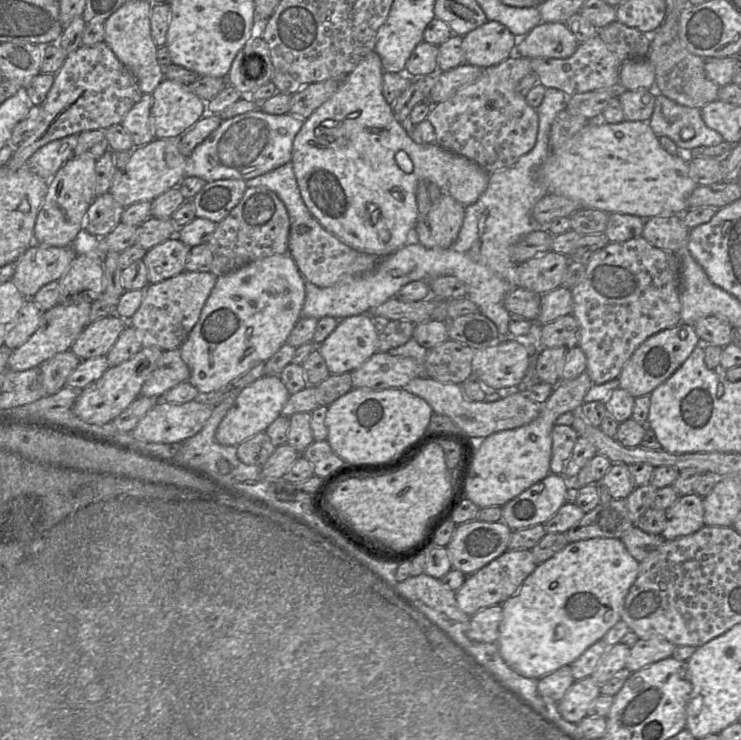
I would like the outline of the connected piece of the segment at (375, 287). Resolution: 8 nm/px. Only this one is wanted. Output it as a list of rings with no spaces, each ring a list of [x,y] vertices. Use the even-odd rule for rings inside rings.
[[[546,88],[546,92],[545,92],[543,101],[540,104],[540,106],[536,109],[537,114],[539,116],[539,129],[538,129],[537,141],[536,141],[535,146],[527,154],[521,156],[515,164],[508,166],[504,169],[490,172],[489,183],[488,183],[486,190],[483,192],[483,194],[480,196],[480,198],[475,203],[470,204],[465,207],[465,217],[464,217],[462,227],[460,229],[460,232],[459,232],[459,235],[458,235],[456,241],[450,247],[444,248],[444,249],[443,248],[427,248],[417,241],[417,236],[416,236],[416,232],[415,232],[415,234],[412,235],[412,239],[409,240],[409,242],[405,246],[403,246],[402,248],[400,248],[399,250],[397,250],[396,252],[394,252],[393,254],[391,254],[389,256],[381,257],[381,259],[379,259],[379,261],[377,262],[376,266],[369,272],[365,272],[361,275],[345,275],[336,284],[334,284],[333,286],[330,286],[330,287],[326,287],[326,288],[320,288],[320,287],[317,287],[314,284],[312,284],[310,281],[305,281],[305,301],[304,301],[302,311],[301,311],[301,317],[313,317],[313,318],[316,318],[319,320],[322,317],[331,316],[331,317],[334,317],[334,318],[337,318],[338,320],[340,320],[340,319],[343,319],[343,318],[346,318],[349,316],[353,316],[353,315],[369,313],[369,311],[372,308],[375,308],[376,306],[379,306],[382,303],[384,303],[385,301],[387,301],[388,299],[395,297],[396,294],[398,293],[398,291],[409,282],[412,282],[415,280],[421,280],[421,279],[430,282],[435,277],[438,277],[441,275],[451,275],[451,276],[457,277],[465,284],[466,296],[464,296],[464,297],[467,297],[469,300],[471,300],[473,303],[475,303],[478,307],[479,312],[482,313],[483,315],[485,315],[487,318],[489,318],[496,325],[500,335],[501,336],[508,335],[509,334],[508,324],[509,324],[509,319],[510,319],[511,314],[505,308],[504,300],[505,300],[505,297],[512,290],[514,290],[515,288],[518,287],[518,271],[517,271],[518,264],[516,264],[512,261],[511,256],[510,256],[510,248],[514,244],[516,244],[526,234],[537,231],[540,228],[544,228],[544,227],[540,227],[540,225],[536,222],[536,220],[533,217],[533,209],[534,209],[535,204],[541,198],[543,198],[544,196],[546,196],[548,194],[548,191],[543,186],[543,184],[541,184],[540,182],[537,181],[537,170],[540,168],[540,166],[543,165],[543,163],[545,162],[545,160],[548,158],[548,156],[550,154],[549,135],[550,135],[551,126],[552,126],[554,119],[557,117],[557,115],[562,110],[567,108],[568,98],[569,98],[569,96],[567,96],[562,90],[559,90],[556,88]]]

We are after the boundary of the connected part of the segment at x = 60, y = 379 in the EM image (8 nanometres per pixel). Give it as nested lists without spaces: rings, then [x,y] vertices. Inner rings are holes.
[[[70,349],[56,354],[54,357],[42,363],[39,373],[39,383],[46,396],[51,396],[66,386],[68,376],[81,363]]]

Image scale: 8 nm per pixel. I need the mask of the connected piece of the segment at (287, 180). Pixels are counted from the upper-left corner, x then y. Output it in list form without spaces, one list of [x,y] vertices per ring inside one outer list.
[[[292,162],[246,181],[248,187],[265,186],[277,194],[288,211],[290,226],[304,224],[312,216],[300,193]]]

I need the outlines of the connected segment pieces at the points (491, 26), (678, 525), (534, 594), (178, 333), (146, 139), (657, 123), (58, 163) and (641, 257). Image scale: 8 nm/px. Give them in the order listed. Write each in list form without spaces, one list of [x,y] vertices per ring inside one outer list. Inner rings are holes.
[[[486,21],[462,38],[464,63],[487,68],[515,53],[518,38],[503,24]]]
[[[692,492],[666,509],[666,526],[661,535],[665,540],[674,540],[697,532],[704,525],[703,498]]]
[[[596,537],[571,543],[569,542],[563,549],[558,551],[551,558],[538,564],[535,570],[523,581],[518,591],[501,604],[503,616],[500,623],[500,633],[497,644],[503,660],[518,674],[535,679],[539,679],[563,666],[572,664],[584,653],[585,650],[600,640],[610,628],[621,620],[624,599],[639,574],[639,568],[640,563],[631,556],[624,543],[619,538]],[[558,625],[564,625],[567,627],[567,636],[561,640],[556,640],[554,637],[554,631]]]
[[[185,270],[164,281],[149,284],[138,310],[129,319],[142,347],[155,346],[163,351],[181,347],[200,318],[202,308],[217,282],[211,271]]]
[[[143,94],[141,100],[128,111],[121,122],[121,125],[130,134],[135,147],[146,145],[155,139],[152,105],[152,95]]]
[[[659,93],[648,124],[658,137],[670,138],[682,153],[715,146],[724,140],[719,132],[705,124],[699,108],[680,105]]]
[[[78,134],[54,140],[39,148],[26,162],[26,167],[45,180],[50,180],[57,171],[73,157]]]
[[[642,236],[627,240],[625,242],[612,242],[596,252],[586,264],[584,277],[571,288],[573,299],[573,311],[580,326],[578,346],[583,350],[586,356],[586,373],[589,375],[593,384],[603,384],[619,377],[622,368],[629,360],[634,351],[650,336],[667,328],[674,327],[681,323],[681,271],[680,261],[676,252],[665,251],[656,248],[646,241]]]

